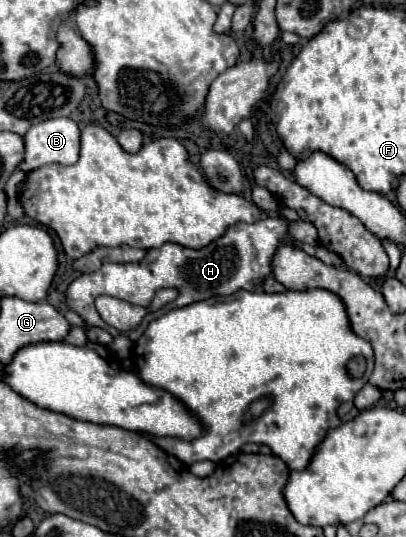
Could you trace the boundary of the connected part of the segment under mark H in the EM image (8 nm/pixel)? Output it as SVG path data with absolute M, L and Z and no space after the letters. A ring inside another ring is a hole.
M265 218L257 222L237 222L225 230L223 236L213 240L209 246L203 246L199 250L181 246L181 244L163 244L161 248L147 250L147 256L137 264L105 264L97 272L81 274L67 286L67 306L77 312L85 326L71 326L69 334L63 342L73 346L85 346L87 342L87 330L89 328L103 328L111 336L119 336L119 332L105 324L101 316L95 310L95 298L97 296L113 296L119 300L125 300L129 304L141 304L149 306L155 292L161 288L175 288L179 290L179 296L169 304L165 310L183 308L193 302L219 298L235 294L237 290L259 290L263 280L271 274L271 258L275 250L279 248L281 240L287 236L287 220L283 218Z

